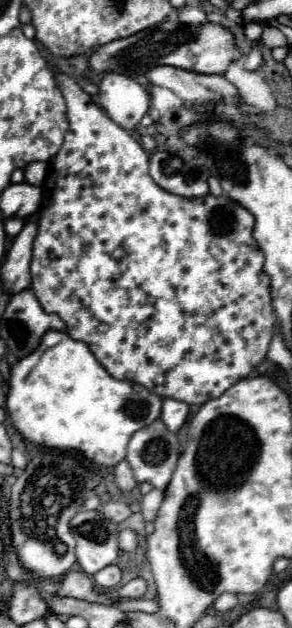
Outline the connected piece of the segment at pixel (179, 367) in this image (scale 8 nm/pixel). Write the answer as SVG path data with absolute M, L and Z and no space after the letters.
M55 73L57 87L61 89L65 103L67 103L67 119L69 131L65 141L55 155L51 169L43 183L43 199L39 207L37 219L37 237L33 241L33 259L31 259L31 287L47 313L57 313L67 323L67 333L87 343L95 359L117 379L125 379L131 383L139 383L149 391L155 391L161 397L171 397L185 401L189 405L203 405L209 399L223 395L233 383L247 377L253 367L257 367L269 349L273 337L273 307L271 307L271 291L269 291L269 277L263 271L263 253L253 241L253 215L241 207L239 203L231 201L229 197L213 197L211 193L197 199L177 197L169 191L163 191L149 175L149 155L133 139L131 133L121 129L113 123L107 113L91 101L91 97L77 85L77 81L65 73Z

